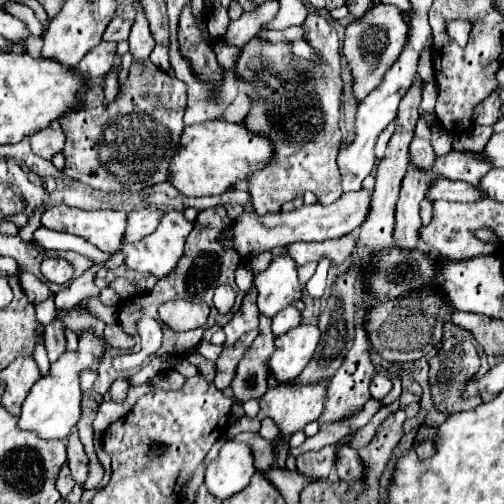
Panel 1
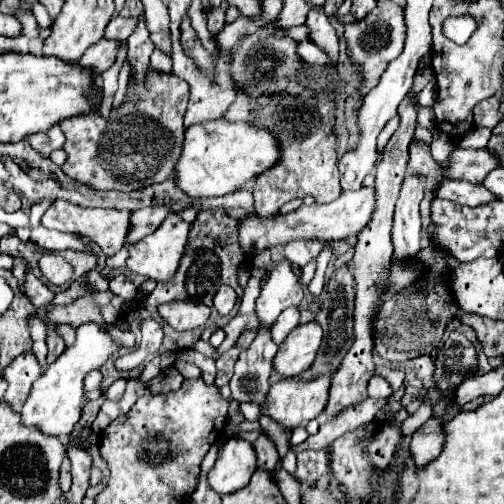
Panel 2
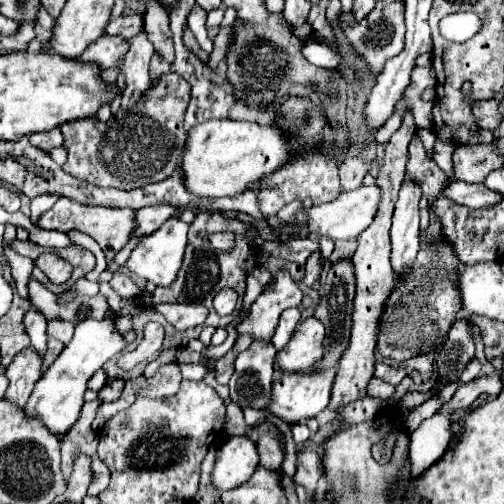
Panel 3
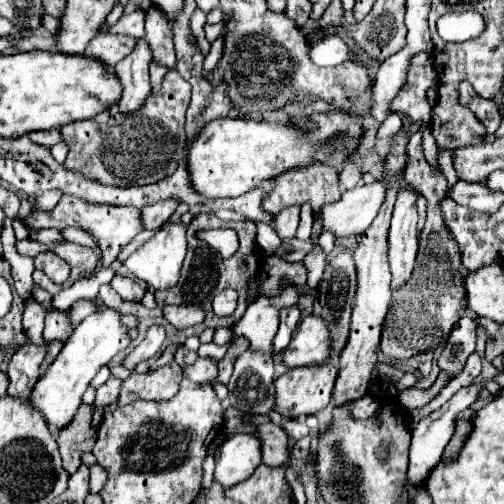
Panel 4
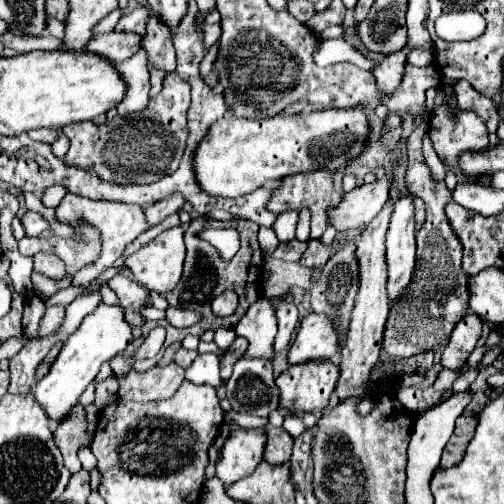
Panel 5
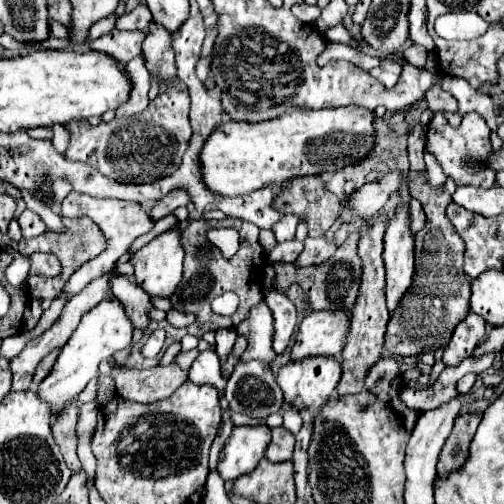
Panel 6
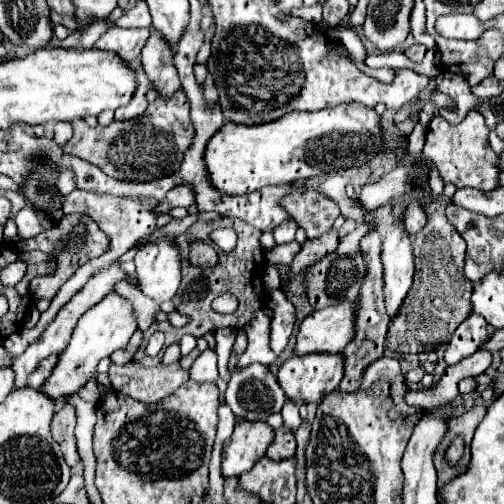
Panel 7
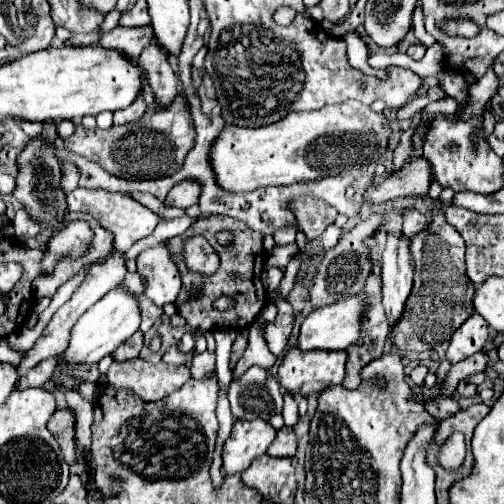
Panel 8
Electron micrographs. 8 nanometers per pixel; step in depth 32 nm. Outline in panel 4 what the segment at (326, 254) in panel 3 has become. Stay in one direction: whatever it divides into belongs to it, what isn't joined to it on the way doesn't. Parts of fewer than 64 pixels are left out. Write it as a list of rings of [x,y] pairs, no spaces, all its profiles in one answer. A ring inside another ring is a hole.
[[[325,231],[319,237],[314,236],[312,239],[315,243],[322,246],[327,254],[329,254],[335,246],[336,238],[330,231]]]

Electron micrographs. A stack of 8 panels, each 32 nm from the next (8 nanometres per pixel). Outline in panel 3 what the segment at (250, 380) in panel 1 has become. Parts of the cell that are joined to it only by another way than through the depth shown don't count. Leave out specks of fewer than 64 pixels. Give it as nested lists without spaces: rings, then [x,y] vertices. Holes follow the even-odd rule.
[[[252,344],[248,350],[240,352],[236,358],[236,368],[230,378],[230,400],[240,408],[254,408],[260,412],[268,412],[272,404],[272,374],[274,374],[274,358],[276,348],[272,344]]]

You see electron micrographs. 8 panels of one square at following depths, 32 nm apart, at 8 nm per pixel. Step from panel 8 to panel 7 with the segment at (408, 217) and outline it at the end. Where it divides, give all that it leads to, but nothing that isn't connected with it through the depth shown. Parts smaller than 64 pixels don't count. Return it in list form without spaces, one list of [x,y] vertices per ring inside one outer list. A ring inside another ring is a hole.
[[[410,204],[410,206],[406,208],[406,212],[404,212],[404,228],[406,228],[406,232],[408,232],[410,236],[418,234],[418,232],[424,228],[426,220],[428,220],[428,218],[426,218],[424,210],[422,210],[418,204]]]

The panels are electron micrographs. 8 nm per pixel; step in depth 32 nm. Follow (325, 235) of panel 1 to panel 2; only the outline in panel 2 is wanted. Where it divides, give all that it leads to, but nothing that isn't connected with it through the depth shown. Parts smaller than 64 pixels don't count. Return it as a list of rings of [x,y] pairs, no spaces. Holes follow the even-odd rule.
[[[362,186],[354,192],[342,192],[340,198],[336,198],[330,204],[312,204],[312,206],[300,206],[296,212],[286,216],[274,216],[274,218],[260,218],[260,216],[248,216],[242,220],[240,226],[240,244],[246,248],[246,252],[252,254],[252,250],[258,254],[272,246],[284,246],[288,240],[352,240],[360,234],[360,230],[370,222],[376,208],[376,188]]]

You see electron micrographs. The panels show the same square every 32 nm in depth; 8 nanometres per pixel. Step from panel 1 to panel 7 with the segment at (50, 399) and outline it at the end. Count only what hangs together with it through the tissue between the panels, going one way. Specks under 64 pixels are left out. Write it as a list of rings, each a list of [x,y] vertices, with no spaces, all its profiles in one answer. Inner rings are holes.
[[[110,292],[108,296],[104,296],[104,300],[100,300],[96,306],[92,306],[88,312],[84,312],[84,316],[78,320],[78,324],[76,324],[76,328],[72,332],[70,344],[60,354],[52,376],[42,386],[42,392],[52,396],[54,400],[58,396],[68,396],[68,394],[78,392],[94,376],[98,362],[102,358],[110,356],[114,350],[126,346],[130,336],[136,330],[138,330],[138,318],[134,314],[132,302],[122,298],[116,292]]]

